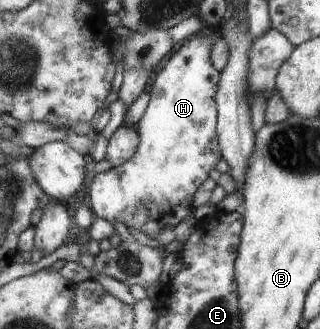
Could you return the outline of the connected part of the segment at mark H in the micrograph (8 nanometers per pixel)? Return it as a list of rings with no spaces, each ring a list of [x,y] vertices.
[[[212,29],[191,37],[183,43],[177,53],[165,63],[165,67],[155,75],[153,89],[151,89],[147,110],[136,124],[142,139],[137,155],[123,166],[113,168],[106,173],[97,173],[89,191],[92,212],[106,221],[121,221],[125,223],[134,236],[149,233],[157,237],[164,227],[175,228],[189,213],[193,203],[193,193],[207,181],[209,169],[215,167],[221,158],[217,143],[217,111],[216,87],[219,85],[220,73],[211,62],[212,45],[210,37]]]

